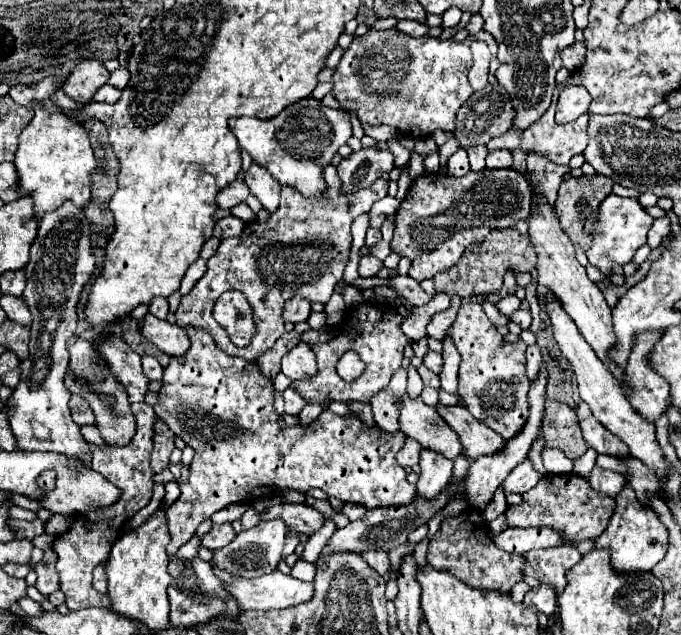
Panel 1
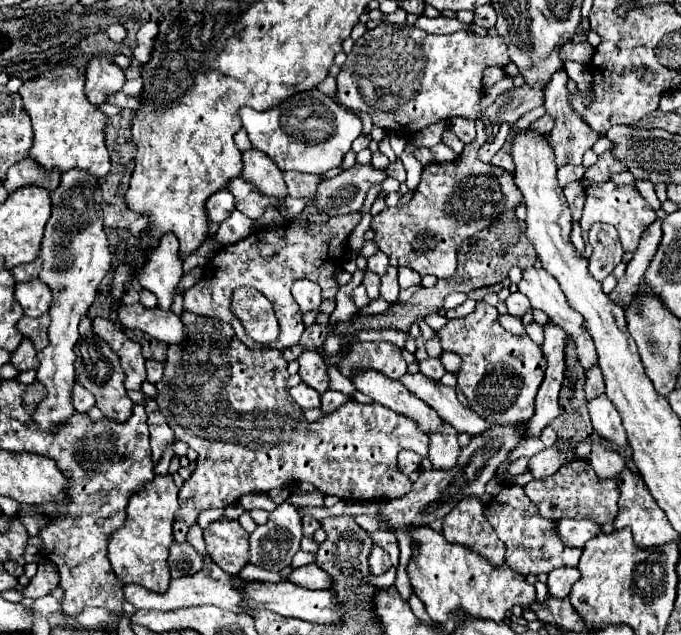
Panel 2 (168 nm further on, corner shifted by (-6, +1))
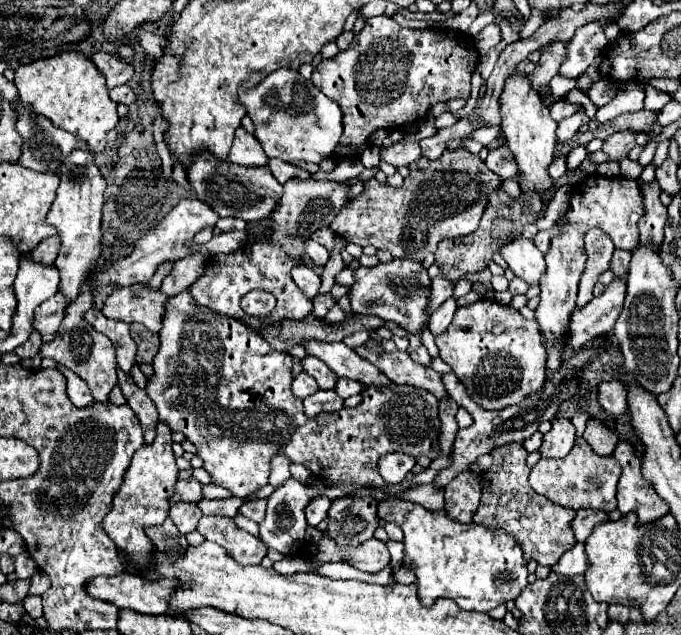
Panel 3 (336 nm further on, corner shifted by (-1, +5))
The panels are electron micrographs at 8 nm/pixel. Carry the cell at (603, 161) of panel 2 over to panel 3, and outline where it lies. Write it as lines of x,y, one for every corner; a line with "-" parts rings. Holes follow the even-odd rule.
617,132
613,136
607,136
603,142
603,152
609,156
609,160
621,162
629,156
629,150
635,146
635,134
633,132

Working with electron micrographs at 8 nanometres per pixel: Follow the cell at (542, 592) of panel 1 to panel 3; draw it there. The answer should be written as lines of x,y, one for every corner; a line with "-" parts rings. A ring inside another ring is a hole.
577,542
569,552
561,556
561,560
551,570
561,576
577,576
577,574
583,574
587,568
589,568
589,562
585,556
585,548
581,542

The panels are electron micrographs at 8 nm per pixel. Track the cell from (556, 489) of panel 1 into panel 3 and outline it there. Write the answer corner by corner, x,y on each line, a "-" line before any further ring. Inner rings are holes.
579,438
573,450
565,458
539,460
529,474
529,484
537,494
545,496
547,500
563,508
571,508
571,510
593,508
593,510
611,512
617,508
615,492
617,492
619,476
621,476
621,468
613,456
597,456
589,448
589,444
583,438

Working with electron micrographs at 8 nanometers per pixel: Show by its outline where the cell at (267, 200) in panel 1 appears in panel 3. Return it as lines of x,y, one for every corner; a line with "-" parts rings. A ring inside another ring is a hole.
237,128
233,148
227,156
231,164
241,164
241,166
267,166
269,158
265,156
261,144
253,134
249,134
245,128

